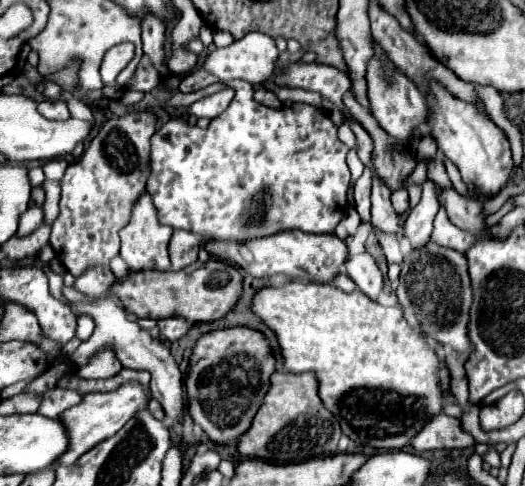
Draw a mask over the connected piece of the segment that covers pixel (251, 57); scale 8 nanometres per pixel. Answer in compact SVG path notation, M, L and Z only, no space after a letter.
M251 32L249 36L243 36L241 40L235 40L231 46L215 48L213 52L209 52L205 62L203 62L203 68L223 82L239 78L239 80L245 80L249 84L259 84L259 82L269 80L273 76L277 56L279 56L279 52L277 52L275 40L271 36L265 36L261 32Z

